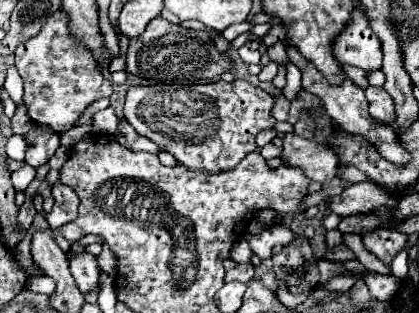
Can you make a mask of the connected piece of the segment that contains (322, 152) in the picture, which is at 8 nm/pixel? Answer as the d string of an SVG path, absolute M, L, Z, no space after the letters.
M294 133L284 135L282 141L282 165L294 165L294 169L302 169L310 181L316 181L320 185L328 185L336 177L338 157L330 147L302 139Z

